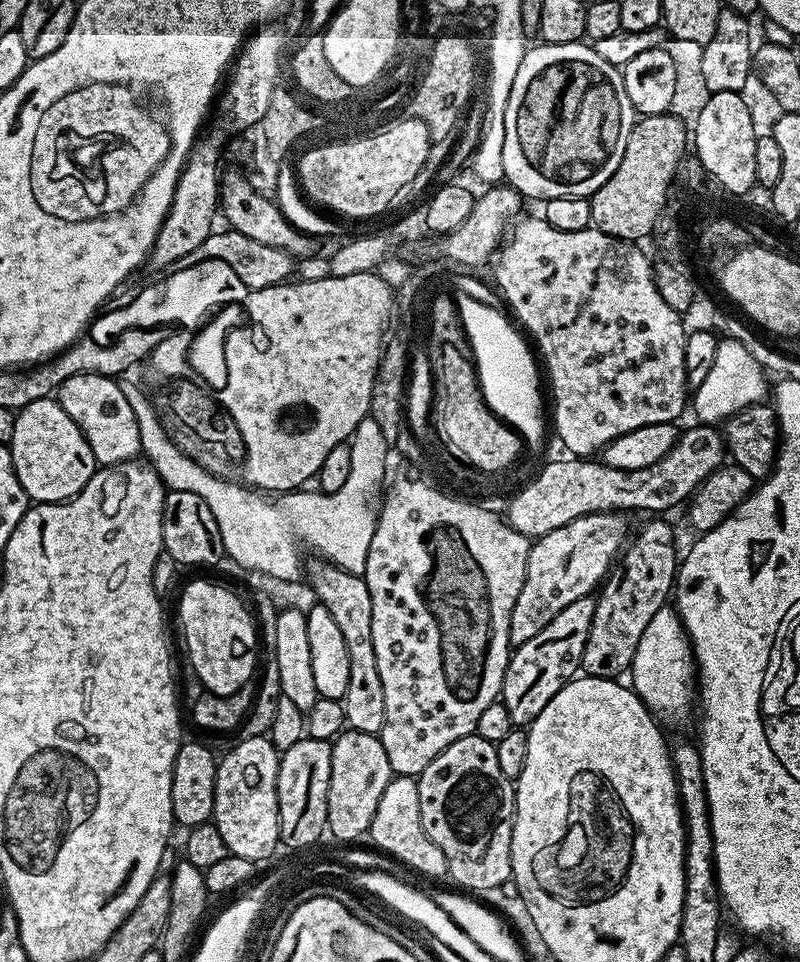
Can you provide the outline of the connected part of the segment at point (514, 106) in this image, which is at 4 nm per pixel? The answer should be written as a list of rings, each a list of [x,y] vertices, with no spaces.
[[[577,42],[575,44],[545,44],[537,43],[537,48],[529,47],[522,58],[522,66],[518,66],[518,74],[514,74],[514,86],[510,86],[510,94],[506,106],[502,109],[504,113],[504,141],[502,142],[502,166],[504,167],[504,180],[520,193],[521,197],[537,202],[543,202],[550,198],[566,198],[567,196],[591,197],[592,193],[600,189],[618,170],[622,162],[622,153],[626,150],[626,138],[630,138],[632,125],[638,119],[638,113],[633,108],[630,98],[626,98],[626,86],[624,85],[623,71],[603,58],[598,58],[595,47],[588,42]]]

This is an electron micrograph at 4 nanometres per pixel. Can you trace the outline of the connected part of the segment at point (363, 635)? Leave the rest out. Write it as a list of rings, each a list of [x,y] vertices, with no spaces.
[[[323,558],[313,559],[313,564],[306,568],[306,580],[312,587],[315,599],[338,622],[338,630],[342,630],[342,638],[346,641],[346,651],[350,653],[350,686],[346,686],[344,695],[344,709],[348,719],[347,727],[353,732],[370,732],[379,734],[382,730],[382,722],[386,718],[386,698],[382,698],[382,678],[378,678],[378,661],[374,659],[374,638],[370,638],[370,590],[366,586],[363,576],[355,576],[349,572],[343,572],[337,564],[332,564]]]

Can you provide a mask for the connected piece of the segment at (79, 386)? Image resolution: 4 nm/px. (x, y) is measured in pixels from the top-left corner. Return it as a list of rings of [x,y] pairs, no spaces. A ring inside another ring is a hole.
[[[80,373],[66,378],[58,389],[58,399],[62,410],[74,418],[86,442],[90,442],[97,465],[120,464],[141,455],[138,418],[134,418],[134,410],[130,410],[126,394],[122,394],[119,383],[113,377]]]

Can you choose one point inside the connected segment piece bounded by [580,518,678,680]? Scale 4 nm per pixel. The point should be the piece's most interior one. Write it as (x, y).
(642, 581)

